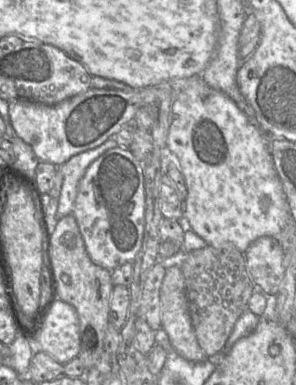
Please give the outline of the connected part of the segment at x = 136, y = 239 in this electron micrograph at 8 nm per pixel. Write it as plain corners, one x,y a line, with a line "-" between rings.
119,146
107,150
86,169
79,182
73,215
83,237
86,251
91,260
110,271
127,263
134,262
142,247
145,231
145,179
142,163
130,149

